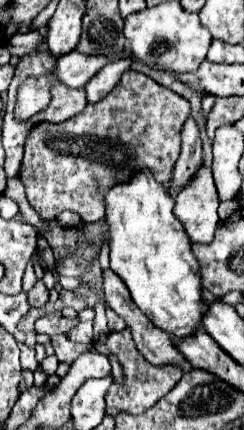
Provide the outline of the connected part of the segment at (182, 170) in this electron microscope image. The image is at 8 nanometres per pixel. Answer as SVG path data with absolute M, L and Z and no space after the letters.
M188 118L184 128L182 128L182 152L174 164L172 170L172 180L170 186L178 188L186 184L192 174L196 172L198 164L202 162L202 142L200 142L200 132L194 122L194 118Z

